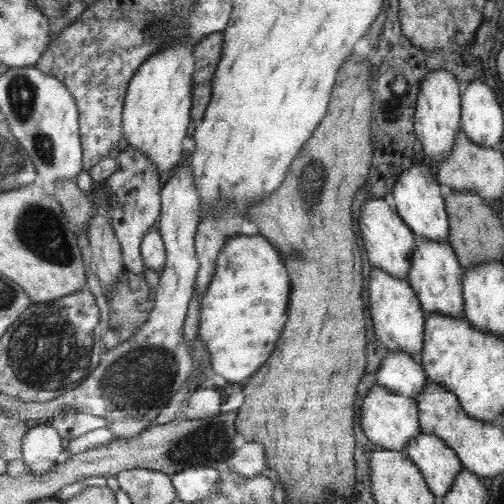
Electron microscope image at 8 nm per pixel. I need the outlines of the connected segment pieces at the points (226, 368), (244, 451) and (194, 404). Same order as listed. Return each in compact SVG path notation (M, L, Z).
M237 234L229 237L215 261L209 286L199 301L196 336L209 352L215 374L241 386L275 348L275 340L287 320L289 278L277 250L264 236Z
M244 443L228 458L224 466L231 472L240 473L241 476L255 476L267 473L265 465L265 452L258 443Z
M197 388L186 396L187 407L185 418L187 420L201 420L215 417L220 412L220 406L225 396L215 392L213 388Z

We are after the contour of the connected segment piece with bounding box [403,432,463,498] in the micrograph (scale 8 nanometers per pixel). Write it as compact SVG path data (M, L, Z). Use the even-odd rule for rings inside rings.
M420 432L419 436L409 441L403 452L420 469L435 498L443 498L452 490L453 479L463 468L453 449L432 433Z

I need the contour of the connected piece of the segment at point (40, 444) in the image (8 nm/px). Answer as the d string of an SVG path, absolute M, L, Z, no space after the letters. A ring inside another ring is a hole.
M51 421L32 424L25 436L23 459L26 470L35 475L51 473L64 459L63 438Z

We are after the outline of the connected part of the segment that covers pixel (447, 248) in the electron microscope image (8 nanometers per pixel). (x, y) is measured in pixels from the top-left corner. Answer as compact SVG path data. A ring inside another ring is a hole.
M416 237L416 250L413 250L412 270L409 270L408 283L421 301L426 313L439 313L453 318L464 318L463 269L457 260L455 250L448 241L432 241Z

